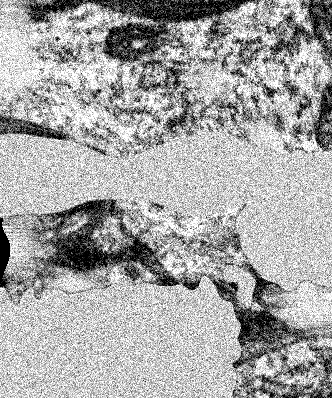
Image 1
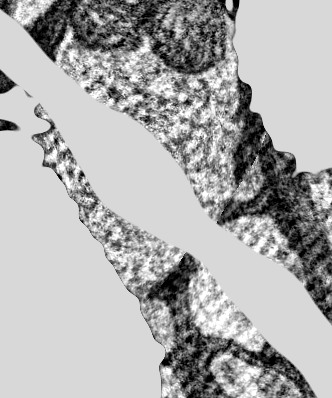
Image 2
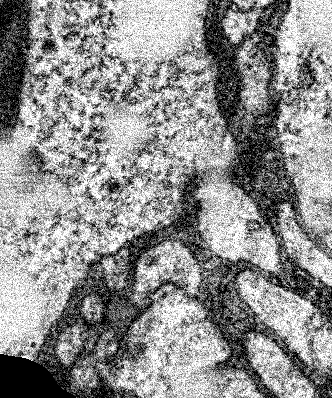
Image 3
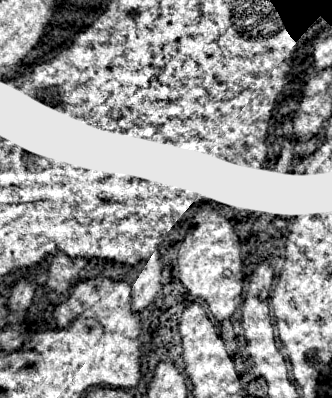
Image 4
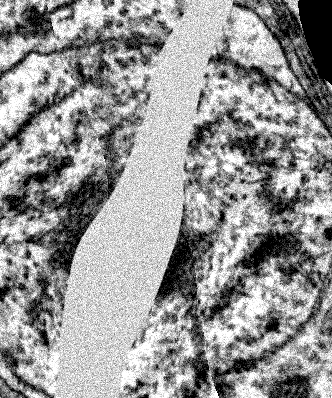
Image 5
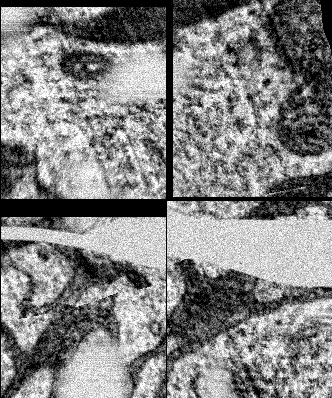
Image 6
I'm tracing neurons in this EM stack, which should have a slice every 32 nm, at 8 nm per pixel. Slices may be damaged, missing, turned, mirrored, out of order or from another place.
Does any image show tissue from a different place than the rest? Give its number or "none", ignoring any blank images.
5

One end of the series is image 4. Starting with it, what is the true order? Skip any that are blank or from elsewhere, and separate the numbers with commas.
4, 3, 6, 1, 2

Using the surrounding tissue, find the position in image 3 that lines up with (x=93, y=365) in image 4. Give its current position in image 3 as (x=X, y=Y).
(x=181, y=362)

